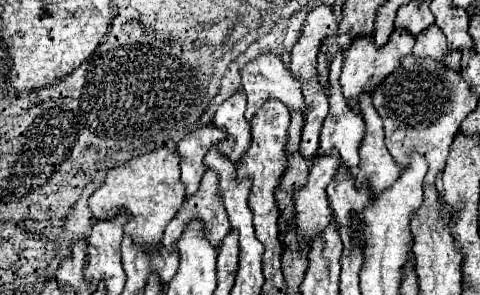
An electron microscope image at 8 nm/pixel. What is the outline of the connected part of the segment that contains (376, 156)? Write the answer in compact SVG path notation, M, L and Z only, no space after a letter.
M360 97L360 111L366 121L366 137L364 145L360 145L360 171L356 175L358 185L368 183L372 195L380 195L386 191L398 177L400 167L394 163L392 155L384 145L384 129L382 119L372 105L372 97Z

